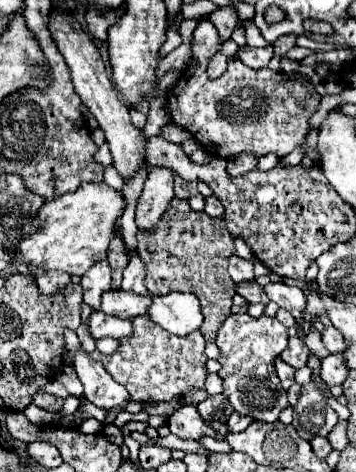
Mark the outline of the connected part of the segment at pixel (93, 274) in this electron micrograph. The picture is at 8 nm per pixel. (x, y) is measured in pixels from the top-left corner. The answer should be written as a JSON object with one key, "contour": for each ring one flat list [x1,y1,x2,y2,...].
{"contour":[[102,260,98,264,94,264,80,280,82,288,84,288,84,302,92,306,92,310,98,310,98,302,100,302,100,294,102,290,108,290,112,286,112,268,108,264,108,260]]}

